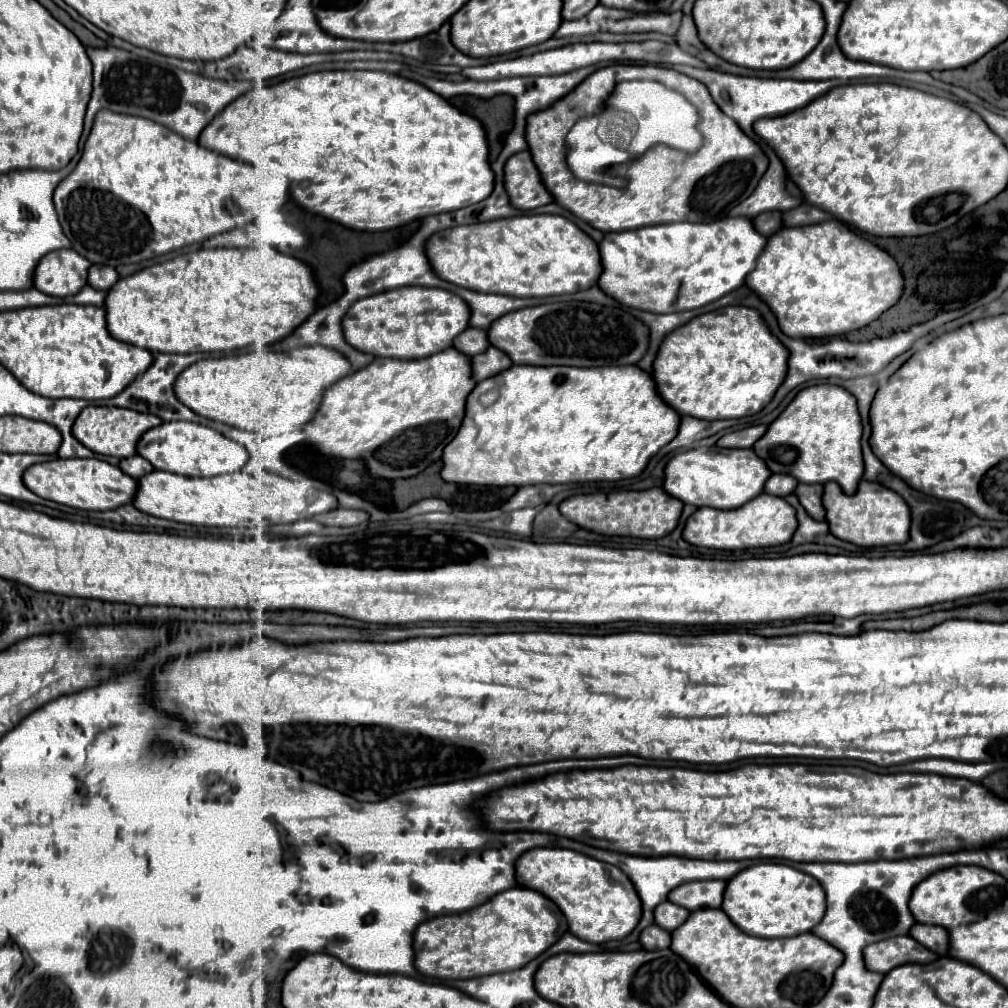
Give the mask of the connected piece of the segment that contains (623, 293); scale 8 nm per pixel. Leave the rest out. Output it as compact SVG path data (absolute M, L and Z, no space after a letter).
M723 217L711 223L685 221L605 233L599 243L603 273L597 285L619 303L651 313L697 309L743 287L765 243L765 235L753 229L753 219L749 217Z

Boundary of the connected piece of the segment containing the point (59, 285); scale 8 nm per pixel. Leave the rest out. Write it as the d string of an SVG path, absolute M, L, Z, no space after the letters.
M73 249L47 253L35 269L35 287L53 297L69 297L87 285L91 263Z

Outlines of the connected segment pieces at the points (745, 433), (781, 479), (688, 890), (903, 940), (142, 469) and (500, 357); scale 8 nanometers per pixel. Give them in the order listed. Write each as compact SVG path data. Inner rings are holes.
M753 425L753 427L747 427L747 429L741 429L741 431L733 431L733 433L727 433L723 435L717 445L719 447L753 447L767 431L767 425Z
M773 475L767 481L765 493L777 495L777 497L787 497L787 495L791 495L797 489L797 485L799 483L797 483L795 477L789 477L789 475Z
M693 881L673 889L673 893L669 893L669 901L689 911L697 911L701 907L721 907L723 891L725 881Z
M909 935L903 937L891 937L879 943L871 943L863 949L865 965L869 971L877 973L889 973L893 967L905 965L905 963L929 963L935 961L935 953L925 949L919 941L915 941Z
M141 455L123 459L123 461L119 463L119 467L121 467L125 473L129 473L131 477L137 477L137 479L141 479L143 475L149 475L149 473L153 471L153 465L151 465L147 459L143 459Z
M489 347L487 351L471 357L471 363L473 363L473 379L475 381L483 381L485 377L493 377L499 371L509 369L509 365L513 365L509 355L497 347Z

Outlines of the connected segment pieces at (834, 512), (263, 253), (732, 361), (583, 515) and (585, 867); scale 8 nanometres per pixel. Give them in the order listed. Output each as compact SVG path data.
M831 481L825 485L825 511L827 523L835 537L855 543L859 547L883 547L883 545L901 545L909 539L911 527L911 509L905 505L905 499L893 489L873 483L861 481L855 495L845 495L841 487Z
M275 247L199 249L119 279L105 299L107 329L115 339L153 353L217 353L249 345L273 345L313 315L319 293L313 267L279 253Z
M723 307L705 315L699 315L695 319L691 319L689 323L685 323L681 329L675 329L673 333L669 333L669 337L665 337L665 341L661 343L661 349L657 353L657 361L653 363L653 379L657 383L657 391L661 393L663 401L667 405L671 405L675 411L679 411L681 415L691 415L697 419L705 419L705 421L715 421L715 419L739 419L739 417L747 417L747 415L755 415L759 413L765 405L769 405L769 401L773 399L775 391L779 389L779 385L783 383L785 375L787 375L787 361L789 361L789 353L785 349L785 345L781 345L781 341L777 341L777 337L769 331L767 323L763 321L763 317L759 315L757 309L751 307Z
M653 487L647 491L613 491L613 493L573 495L559 505L559 511L575 525L601 533L601 535L661 539L677 527L681 511L683 511L683 501L671 497L663 487Z
M539 847L517 859L517 883L555 901L569 921L569 931L589 943L627 937L641 919L641 899L629 877L615 865L559 847Z

